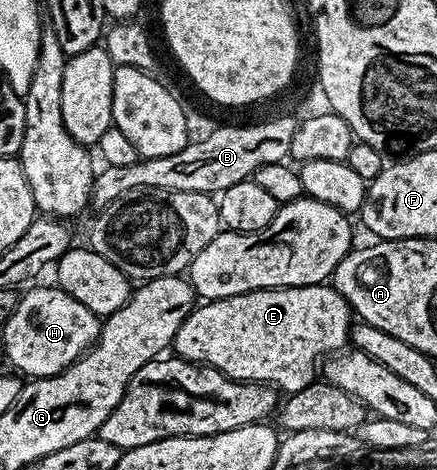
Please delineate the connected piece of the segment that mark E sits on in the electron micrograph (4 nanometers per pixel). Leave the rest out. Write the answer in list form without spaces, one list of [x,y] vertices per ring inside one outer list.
[[[308,285],[307,287],[271,287],[268,291],[249,291],[236,297],[227,299],[212,299],[195,306],[190,312],[190,316],[183,321],[180,329],[176,333],[172,344],[172,351],[179,359],[186,359],[189,363],[196,363],[208,367],[216,368],[220,373],[224,373],[230,379],[241,379],[243,383],[269,383],[271,387],[282,393],[299,391],[315,382],[314,366],[319,363],[323,357],[333,356],[341,352],[343,348],[350,343],[350,328],[352,326],[352,312],[350,306],[344,301],[344,297],[335,291],[330,285]]]

